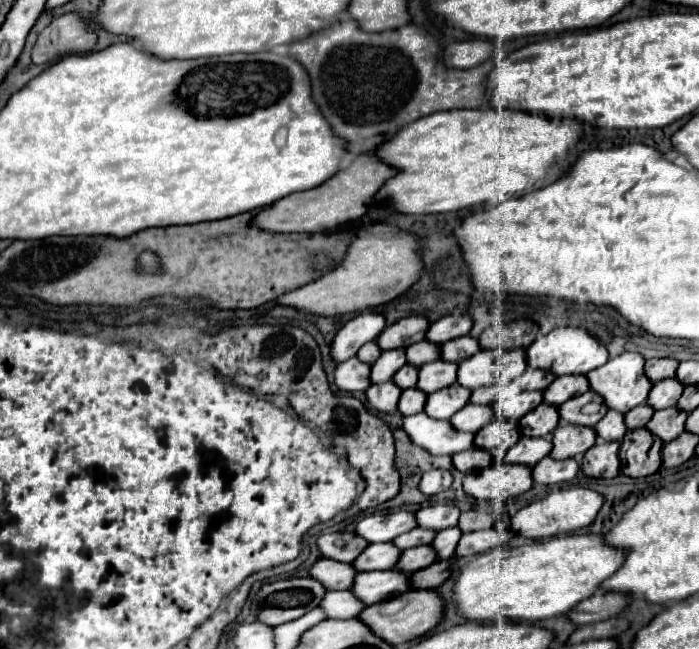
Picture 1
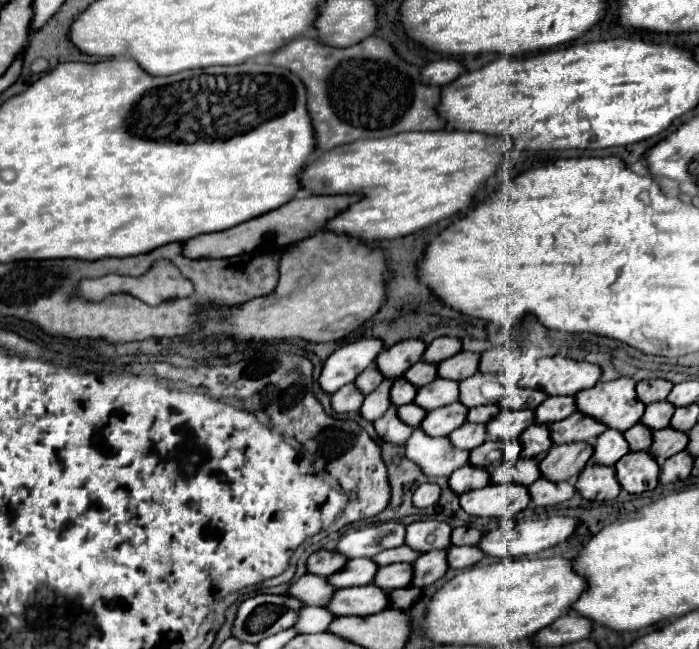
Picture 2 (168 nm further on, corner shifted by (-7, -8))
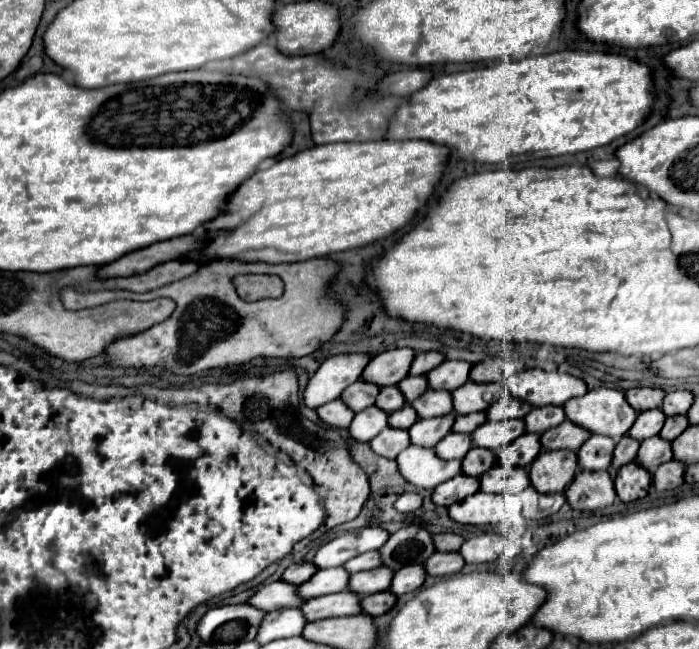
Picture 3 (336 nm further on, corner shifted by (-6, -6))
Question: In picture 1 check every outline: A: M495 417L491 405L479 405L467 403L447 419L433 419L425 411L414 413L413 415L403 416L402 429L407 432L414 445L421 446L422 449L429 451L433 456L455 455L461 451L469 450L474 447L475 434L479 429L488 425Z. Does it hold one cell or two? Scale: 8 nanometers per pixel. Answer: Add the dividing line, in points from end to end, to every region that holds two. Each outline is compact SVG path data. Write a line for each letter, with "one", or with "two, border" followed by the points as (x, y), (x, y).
A: two, border (450, 420), (449, 422), (455, 428), (461, 431), (470, 431), (473, 434)

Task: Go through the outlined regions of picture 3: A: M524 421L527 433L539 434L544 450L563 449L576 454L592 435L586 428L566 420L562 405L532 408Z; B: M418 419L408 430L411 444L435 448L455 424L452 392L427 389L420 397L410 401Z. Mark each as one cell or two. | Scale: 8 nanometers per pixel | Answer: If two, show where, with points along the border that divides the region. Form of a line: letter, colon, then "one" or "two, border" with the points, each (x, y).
A: two, border (565, 420), (557, 426), (545, 430), (540, 436)
B: two, border (453, 412), (435, 416), (418, 418)

